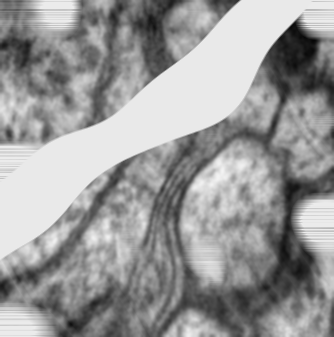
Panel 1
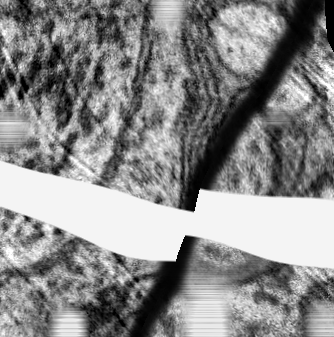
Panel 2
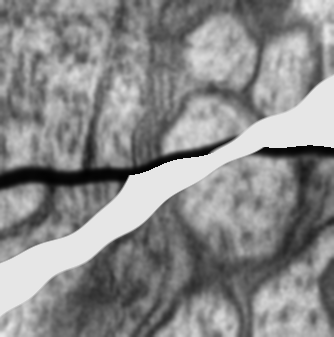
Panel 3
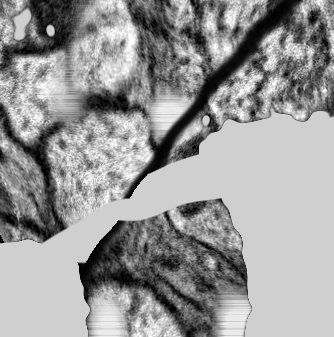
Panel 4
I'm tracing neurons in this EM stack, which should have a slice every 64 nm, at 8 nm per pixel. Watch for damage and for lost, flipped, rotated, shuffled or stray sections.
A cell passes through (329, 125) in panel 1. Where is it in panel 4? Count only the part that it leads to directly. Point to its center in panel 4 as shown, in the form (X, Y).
(27, 84)

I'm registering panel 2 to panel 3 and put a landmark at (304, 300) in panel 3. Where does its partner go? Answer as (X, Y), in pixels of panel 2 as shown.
(283, 322)

